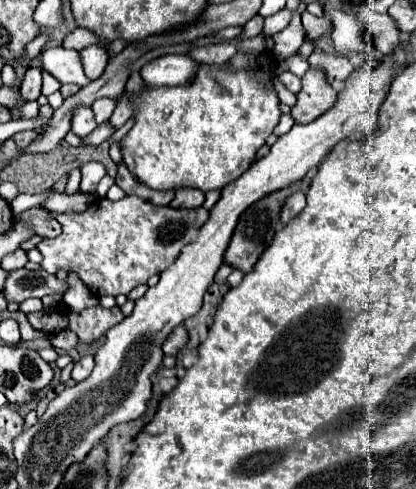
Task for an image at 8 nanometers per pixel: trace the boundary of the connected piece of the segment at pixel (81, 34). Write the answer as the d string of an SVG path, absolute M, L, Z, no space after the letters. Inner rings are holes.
M76 28L74 32L70 32L66 38L64 38L64 48L74 48L74 50L82 50L82 48L88 48L88 46L94 46L98 42L98 36L86 28Z

